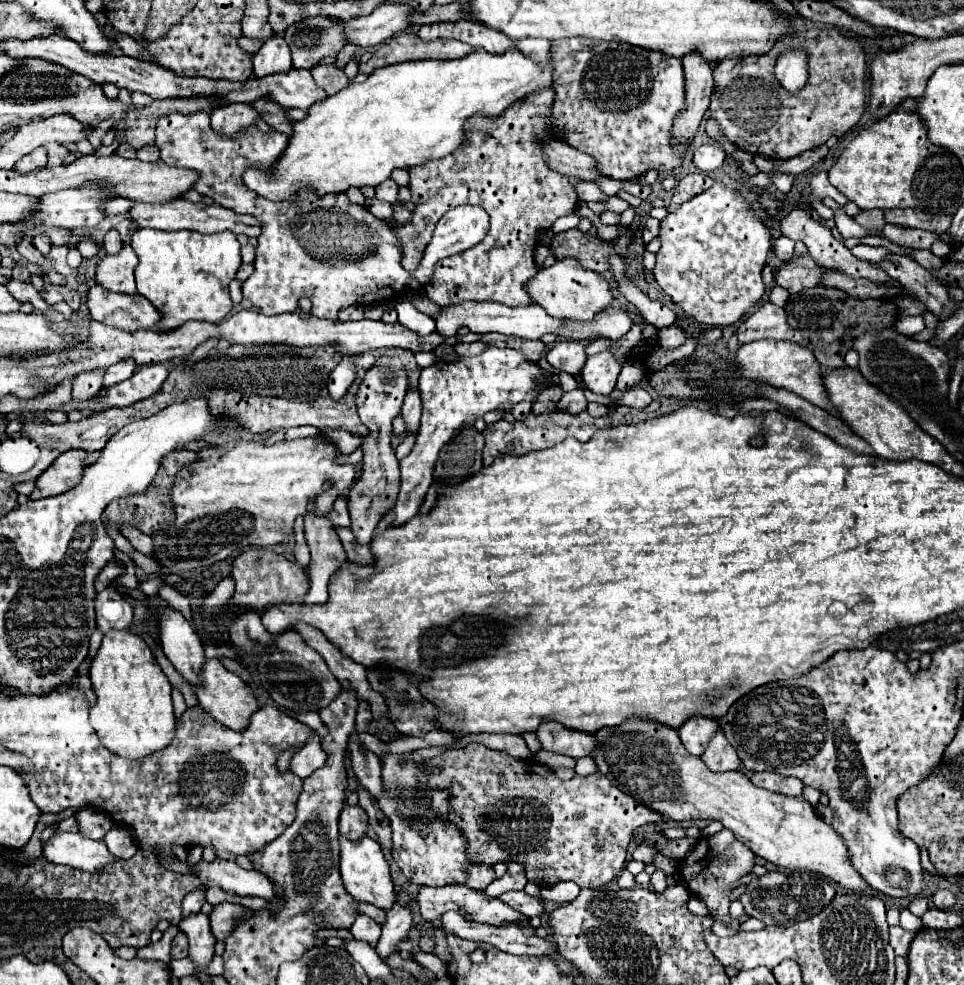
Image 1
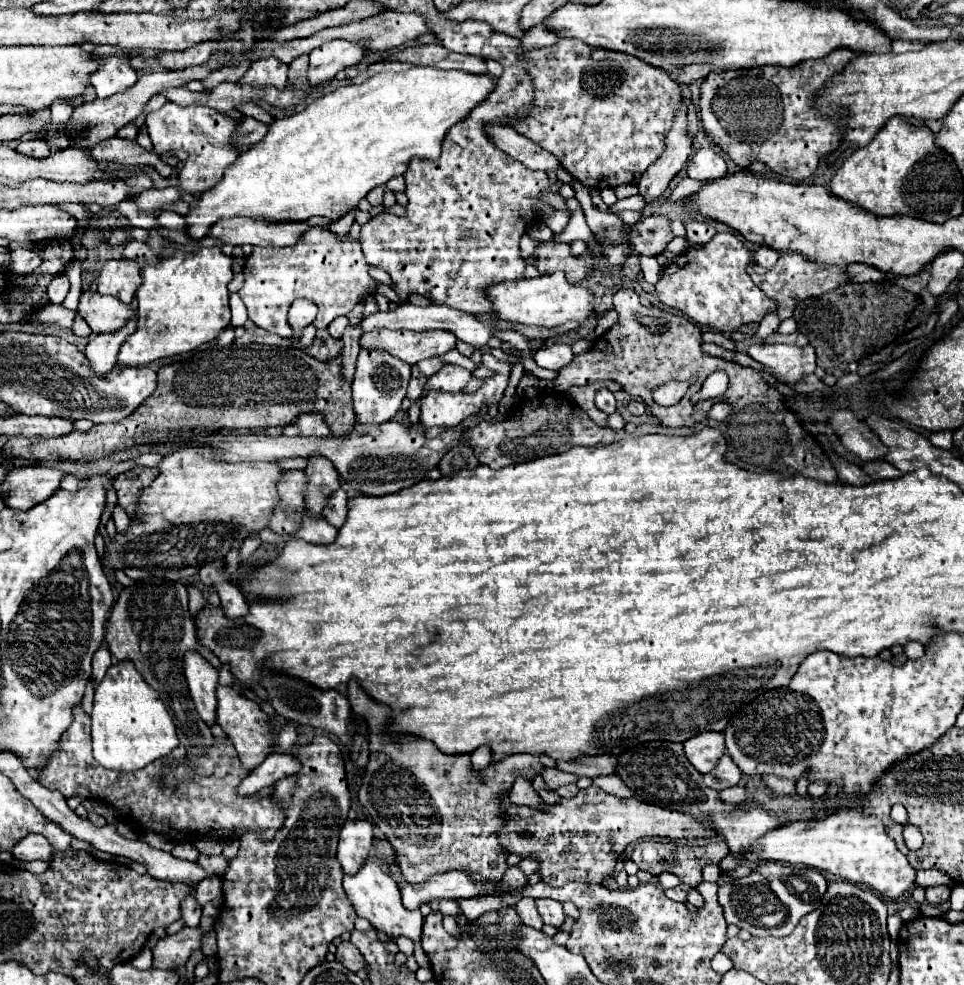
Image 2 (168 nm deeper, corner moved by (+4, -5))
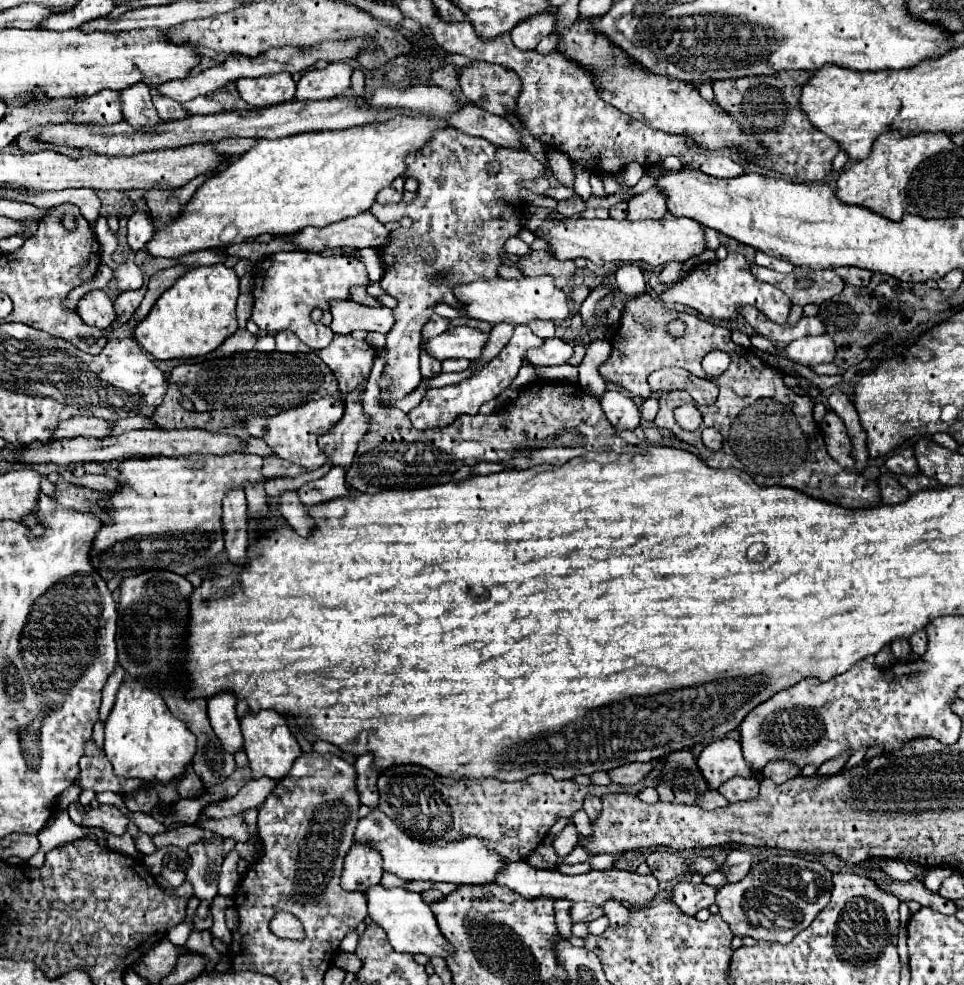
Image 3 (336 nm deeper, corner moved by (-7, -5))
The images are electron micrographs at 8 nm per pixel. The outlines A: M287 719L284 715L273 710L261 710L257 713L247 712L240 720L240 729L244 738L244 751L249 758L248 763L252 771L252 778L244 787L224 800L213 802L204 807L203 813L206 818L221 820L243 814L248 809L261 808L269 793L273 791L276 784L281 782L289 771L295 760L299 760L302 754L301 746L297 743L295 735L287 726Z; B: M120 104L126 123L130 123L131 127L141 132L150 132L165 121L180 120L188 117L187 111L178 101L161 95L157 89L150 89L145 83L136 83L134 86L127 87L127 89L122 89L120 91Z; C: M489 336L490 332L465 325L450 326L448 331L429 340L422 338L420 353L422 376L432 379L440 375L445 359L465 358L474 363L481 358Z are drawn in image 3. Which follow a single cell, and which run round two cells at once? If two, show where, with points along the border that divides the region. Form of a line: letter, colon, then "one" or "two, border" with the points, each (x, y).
A: two, border (251, 778), (266, 776), (276, 783)
B: two, border (150, 89), (152, 105), (163, 122)
C: two, border (428, 340), (424, 346), (425, 349), (442, 361)

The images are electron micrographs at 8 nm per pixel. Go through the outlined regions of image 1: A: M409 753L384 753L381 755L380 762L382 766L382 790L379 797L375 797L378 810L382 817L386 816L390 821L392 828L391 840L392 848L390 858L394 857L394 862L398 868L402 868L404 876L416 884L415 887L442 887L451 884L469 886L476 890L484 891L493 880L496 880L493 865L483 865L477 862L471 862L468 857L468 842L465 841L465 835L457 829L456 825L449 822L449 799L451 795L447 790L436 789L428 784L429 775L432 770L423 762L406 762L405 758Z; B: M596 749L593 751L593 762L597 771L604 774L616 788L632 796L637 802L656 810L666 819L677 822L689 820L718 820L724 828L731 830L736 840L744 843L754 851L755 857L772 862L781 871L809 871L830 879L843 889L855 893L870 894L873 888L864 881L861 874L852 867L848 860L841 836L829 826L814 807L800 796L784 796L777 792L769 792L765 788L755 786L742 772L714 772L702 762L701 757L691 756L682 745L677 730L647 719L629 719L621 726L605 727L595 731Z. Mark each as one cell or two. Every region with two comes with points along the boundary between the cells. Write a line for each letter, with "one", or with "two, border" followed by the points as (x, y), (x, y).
A: one
B: one

